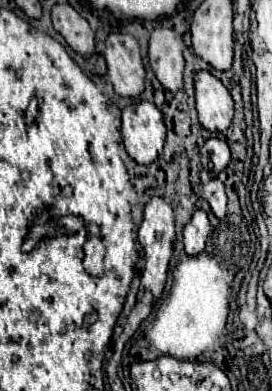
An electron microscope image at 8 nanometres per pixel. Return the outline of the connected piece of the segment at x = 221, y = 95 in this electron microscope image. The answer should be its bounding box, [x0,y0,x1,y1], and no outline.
[194,70,234,132]

